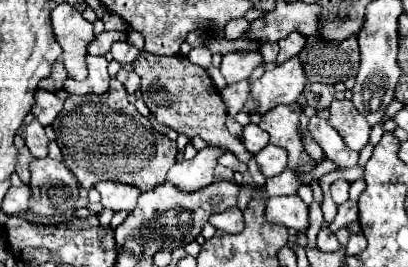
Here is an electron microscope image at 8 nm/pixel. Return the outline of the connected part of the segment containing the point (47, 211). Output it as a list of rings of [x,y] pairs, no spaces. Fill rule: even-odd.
[[[51,157],[33,159],[31,161],[31,199],[29,199],[29,211],[39,217],[39,221],[45,221],[49,225],[59,225],[75,219],[75,211],[89,205],[87,191],[79,187],[73,173],[67,169],[63,161],[55,161]]]

